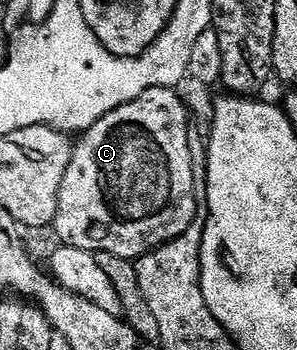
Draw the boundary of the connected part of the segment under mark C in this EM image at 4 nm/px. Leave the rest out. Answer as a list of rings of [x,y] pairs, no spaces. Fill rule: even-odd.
[[[154,87],[138,99],[110,111],[75,142],[70,167],[62,179],[54,230],[63,244],[87,253],[109,253],[135,262],[151,249],[178,239],[198,215],[198,178],[190,163],[188,109],[176,89]]]

